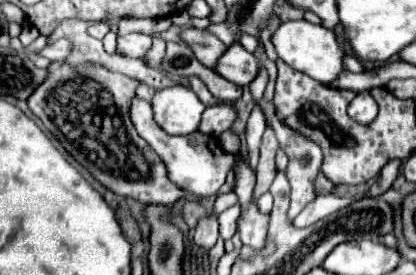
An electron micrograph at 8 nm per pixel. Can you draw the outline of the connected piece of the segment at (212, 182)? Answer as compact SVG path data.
M138 97L132 99L130 105L130 121L134 125L134 129L138 131L138 135L158 153L158 157L164 161L166 165L166 175L168 179L178 185L182 191L186 191L188 195L194 195L198 199L202 197L212 197L218 193L218 189L224 185L226 175L232 171L234 165L234 155L226 153L216 141L214 137L208 137L204 133L188 133L188 135L178 135L172 137L168 133L164 133L154 121L152 121L152 111L150 111L150 103L142 101Z

